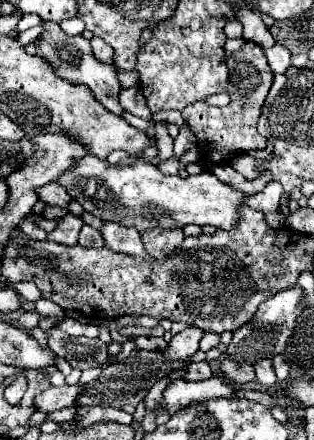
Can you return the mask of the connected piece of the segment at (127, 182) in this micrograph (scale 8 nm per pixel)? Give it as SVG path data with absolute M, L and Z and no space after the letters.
M86 155L78 161L76 169L66 171L58 179L60 185L94 217L102 221L116 221L120 225L136 227L138 231L164 227L182 229L188 223L212 225L216 229L236 229L240 221L238 209L250 197L230 183L218 181L210 171L200 175L162 175L156 165L136 159L132 165L116 167L94 155Z

